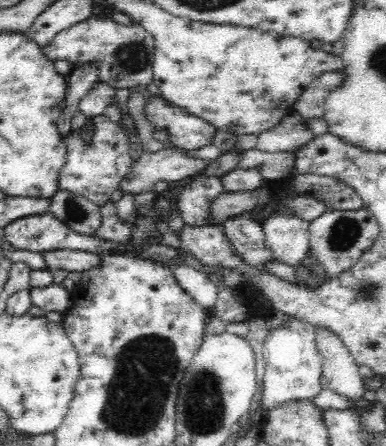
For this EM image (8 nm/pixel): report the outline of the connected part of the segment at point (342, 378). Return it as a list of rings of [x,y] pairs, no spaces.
[[[317,327],[316,345],[322,356],[322,375],[329,382],[328,388],[345,398],[360,399],[365,392],[364,371],[343,341],[327,329]]]

